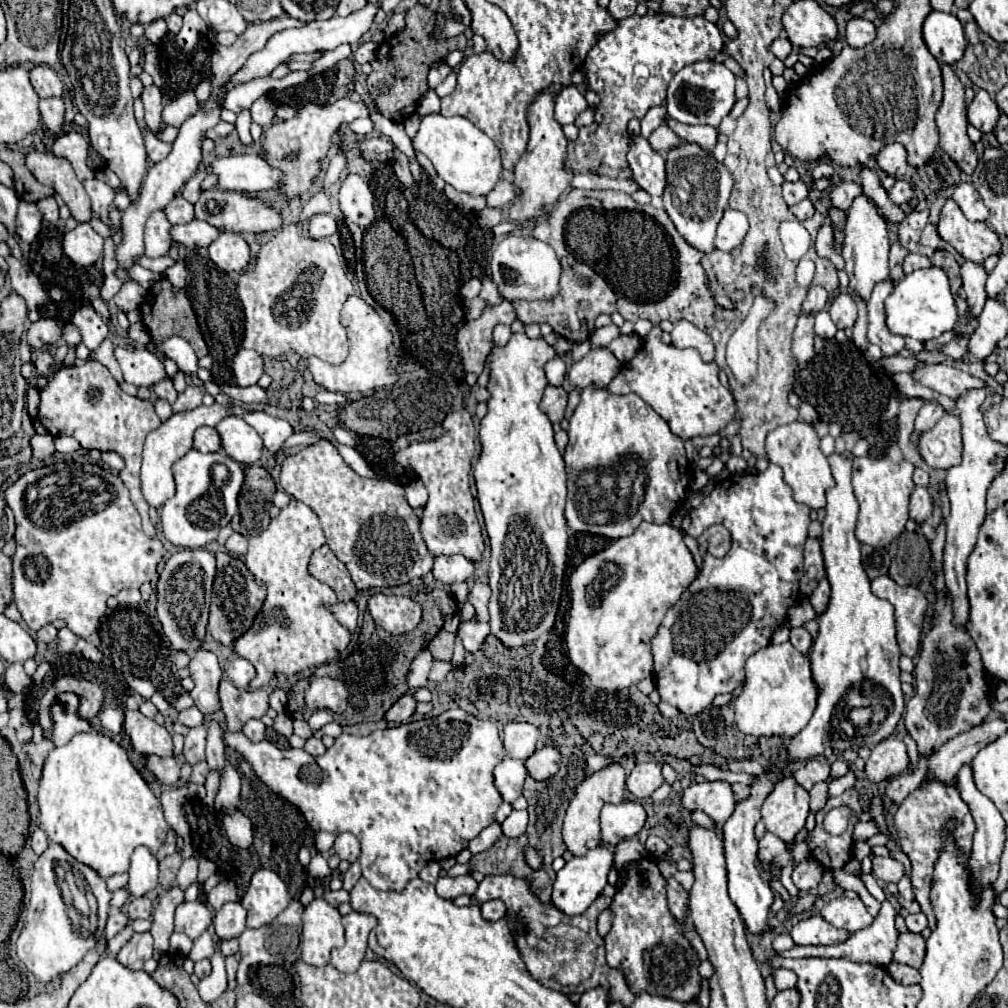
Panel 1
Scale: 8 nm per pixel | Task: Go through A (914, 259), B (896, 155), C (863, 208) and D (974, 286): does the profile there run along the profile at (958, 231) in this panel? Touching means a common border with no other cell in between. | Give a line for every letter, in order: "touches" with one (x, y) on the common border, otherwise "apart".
A: apart
B: apart
C: apart
D: touches (974, 261)

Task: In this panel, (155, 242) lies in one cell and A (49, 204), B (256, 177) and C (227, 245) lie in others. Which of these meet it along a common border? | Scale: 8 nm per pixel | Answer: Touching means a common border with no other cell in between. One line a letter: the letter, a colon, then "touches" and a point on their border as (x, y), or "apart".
A: apart
B: apart
C: apart

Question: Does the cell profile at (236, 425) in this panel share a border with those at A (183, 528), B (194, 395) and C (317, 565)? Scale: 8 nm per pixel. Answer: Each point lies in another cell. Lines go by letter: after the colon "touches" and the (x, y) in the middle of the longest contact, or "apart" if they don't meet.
A: touches (232, 459)
B: apart
C: apart

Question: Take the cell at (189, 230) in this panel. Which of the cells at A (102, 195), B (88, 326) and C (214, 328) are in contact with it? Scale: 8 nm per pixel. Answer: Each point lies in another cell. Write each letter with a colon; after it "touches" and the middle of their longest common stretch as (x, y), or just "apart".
A: apart
B: apart
C: touches (195, 248)

